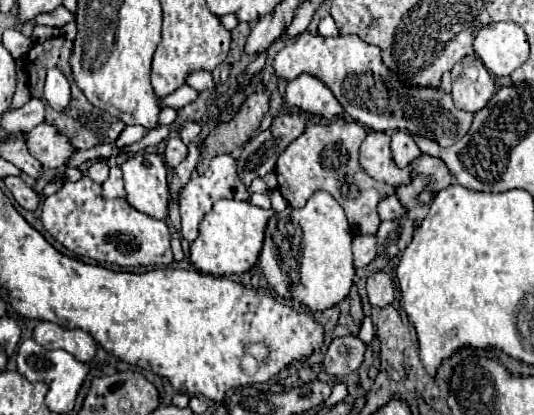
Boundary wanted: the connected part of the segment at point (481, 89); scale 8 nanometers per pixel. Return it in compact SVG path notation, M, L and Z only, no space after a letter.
M464 57L452 69L452 99L462 111L480 111L494 95L494 81L478 57Z

